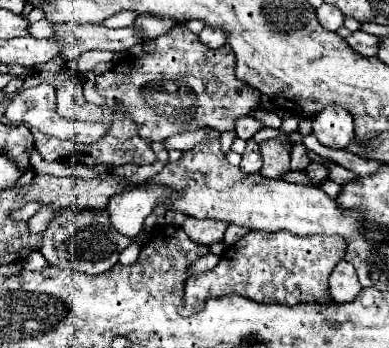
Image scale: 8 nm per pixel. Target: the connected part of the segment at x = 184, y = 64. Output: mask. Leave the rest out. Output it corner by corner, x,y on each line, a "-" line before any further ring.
177,25
167,35
161,35
153,41
145,41
141,57
133,57
127,53
109,71
97,75
95,87
99,95
105,99
103,127
107,129
115,113
123,111
137,123
141,137
149,143
163,141
167,135
177,135
179,131
187,131
187,127
215,127
221,133
233,131
237,117
249,115
259,107
261,93
239,81
235,73
229,69
235,69
235,55
229,45
219,49
209,49
203,43
199,43
199,37
191,33
185,25

